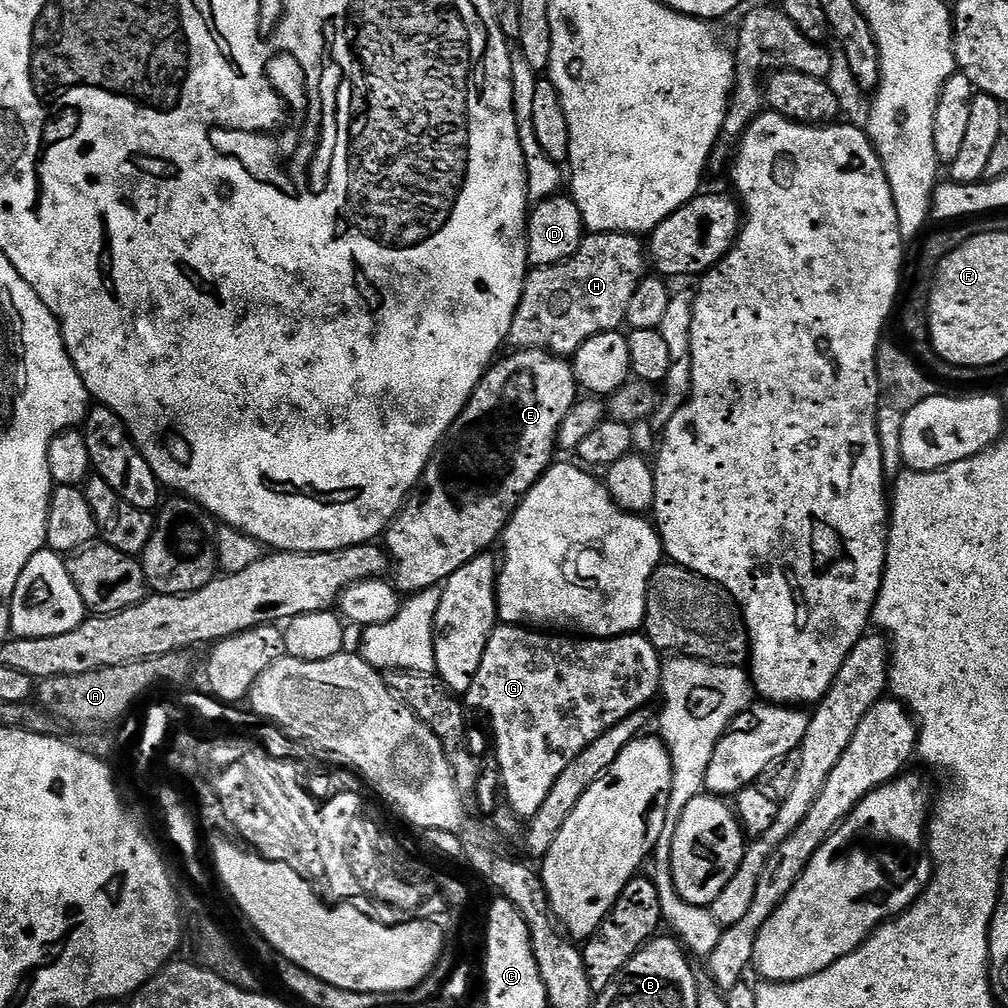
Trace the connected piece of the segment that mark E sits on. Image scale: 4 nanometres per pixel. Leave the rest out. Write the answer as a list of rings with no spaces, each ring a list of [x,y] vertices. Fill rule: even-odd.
[[[522,348],[511,354],[505,360],[497,359],[485,372],[442,446],[437,448],[420,481],[404,501],[404,507],[388,525],[386,547],[394,561],[394,584],[401,593],[443,585],[454,570],[489,551],[491,544],[503,537],[524,495],[554,463],[552,455],[558,452],[560,427],[578,399],[576,371],[565,357],[542,348]]]

